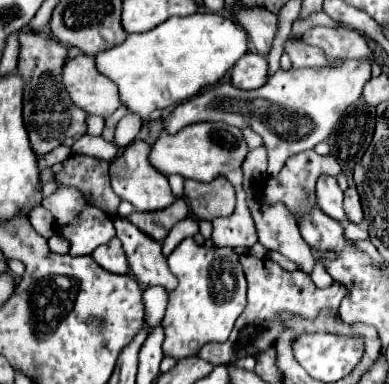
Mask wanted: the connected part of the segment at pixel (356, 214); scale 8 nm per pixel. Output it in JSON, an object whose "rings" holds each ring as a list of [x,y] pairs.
{"rings":[[[348,187],[346,193],[344,193],[344,211],[346,211],[346,217],[348,221],[352,223],[362,223],[364,219],[364,213],[362,213],[362,205],[360,205],[360,197],[358,197],[358,191],[354,187]]]}

